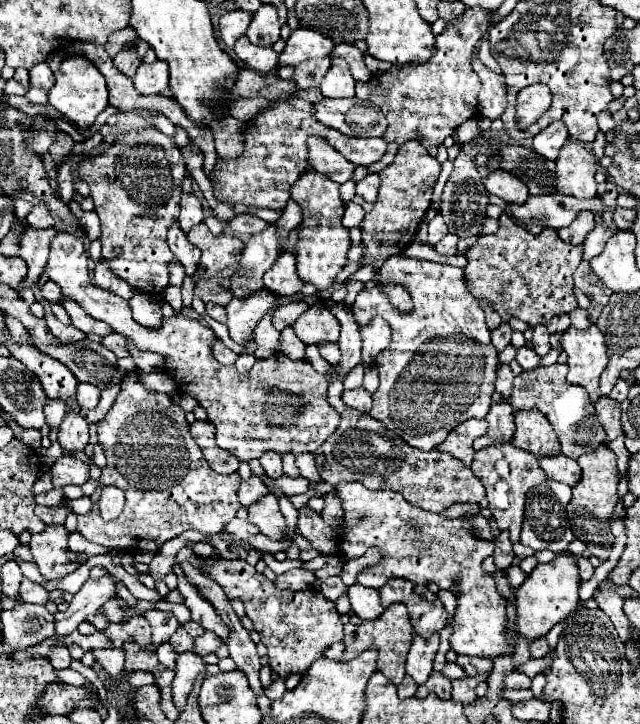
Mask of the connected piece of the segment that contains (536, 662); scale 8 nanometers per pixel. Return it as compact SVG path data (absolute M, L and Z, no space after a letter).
M555 650L551 651L543 658L533 659L531 658L529 662L525 662L523 666L519 666L517 670L521 670L523 674L527 674L529 678L533 678L537 672L541 672L546 666L550 666L553 662L555 656Z

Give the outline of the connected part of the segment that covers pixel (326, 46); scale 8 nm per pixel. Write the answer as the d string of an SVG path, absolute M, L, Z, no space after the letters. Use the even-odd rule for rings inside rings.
M299 28L289 36L287 46L279 56L279 66L299 66L299 62L311 58L325 58L329 56L333 46L335 44L331 38L317 34L313 30Z

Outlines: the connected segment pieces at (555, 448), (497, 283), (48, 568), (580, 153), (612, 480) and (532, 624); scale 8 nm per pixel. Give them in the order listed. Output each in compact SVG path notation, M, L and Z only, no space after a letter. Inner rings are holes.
M521 410L515 414L515 442L517 448L529 450L535 456L553 456L559 454L559 440L555 438L555 430L547 422L547 416L539 414L539 410Z
M505 212L499 218L499 230L491 236L481 236L477 244L467 250L469 264L463 270L467 290L475 298L493 302L503 318L517 316L529 326L549 324L557 314L575 310L577 298L573 294L573 272L583 260L583 246L571 246L557 236L557 230L543 228L541 234L531 234L515 224Z
M65 524L45 526L43 534L31 536L31 554L45 580L59 580L77 570L77 566L73 566L65 556L67 540L69 532Z
M569 140L555 160L557 168L557 192L575 196L575 198L593 198L595 196L595 172L599 168L591 150L581 142Z
M607 444L597 446L595 452L583 454L583 458L577 460L583 474L581 480L573 486L573 498L567 504L567 516L571 522L571 530L577 540L585 544L595 546L611 546L613 534L609 530L609 516L613 514L615 502L617 502L617 456L607 448Z
M571 552L559 554L547 564L537 564L535 570L527 576L523 586L517 588L517 632L527 640L545 636L557 622L567 618L579 602L579 568L577 556Z

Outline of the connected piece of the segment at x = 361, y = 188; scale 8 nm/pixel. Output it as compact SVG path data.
M367 174L363 180L357 182L357 194L363 196L367 202L377 200L377 190L379 190L379 174Z

